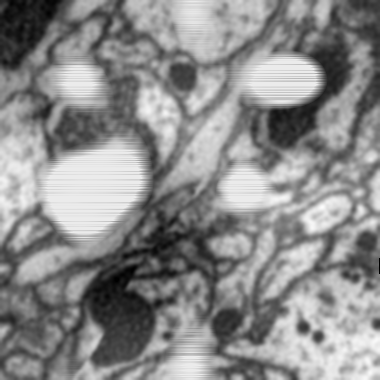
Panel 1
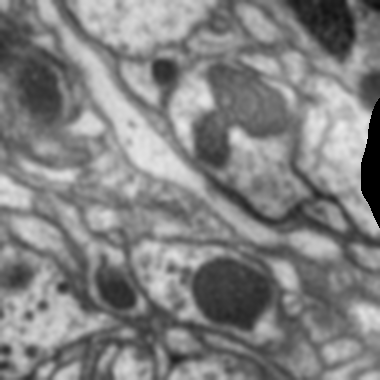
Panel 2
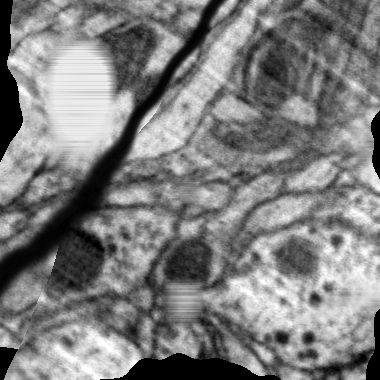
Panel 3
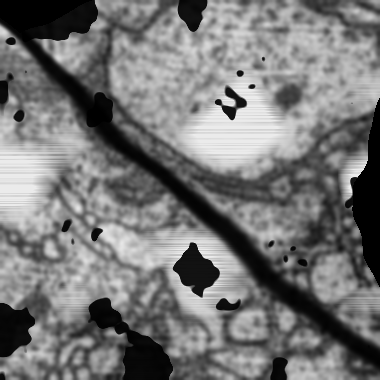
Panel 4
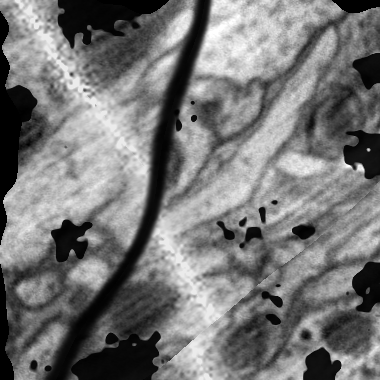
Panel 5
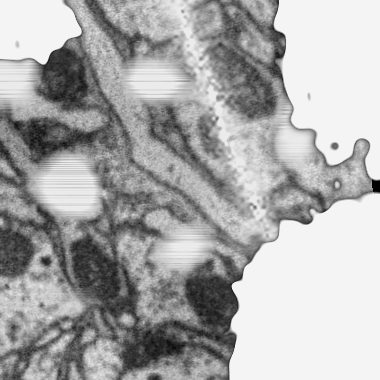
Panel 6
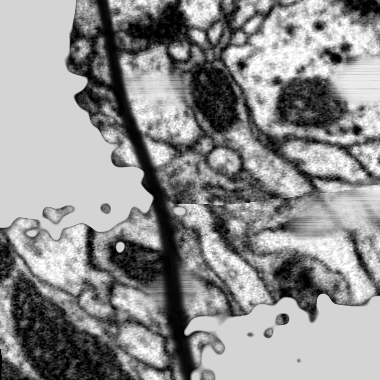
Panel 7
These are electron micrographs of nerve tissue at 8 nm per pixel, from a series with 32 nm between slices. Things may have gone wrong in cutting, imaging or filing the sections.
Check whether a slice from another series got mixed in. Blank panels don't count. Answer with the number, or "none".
4

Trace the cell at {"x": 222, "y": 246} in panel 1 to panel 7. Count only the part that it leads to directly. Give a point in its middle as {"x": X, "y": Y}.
{"x": 222, "y": 159}

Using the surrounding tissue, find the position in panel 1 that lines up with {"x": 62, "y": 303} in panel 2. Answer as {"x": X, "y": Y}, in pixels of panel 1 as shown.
{"x": 284, "y": 326}

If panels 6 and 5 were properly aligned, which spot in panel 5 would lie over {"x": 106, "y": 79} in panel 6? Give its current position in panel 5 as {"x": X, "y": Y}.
{"x": 288, "y": 123}

